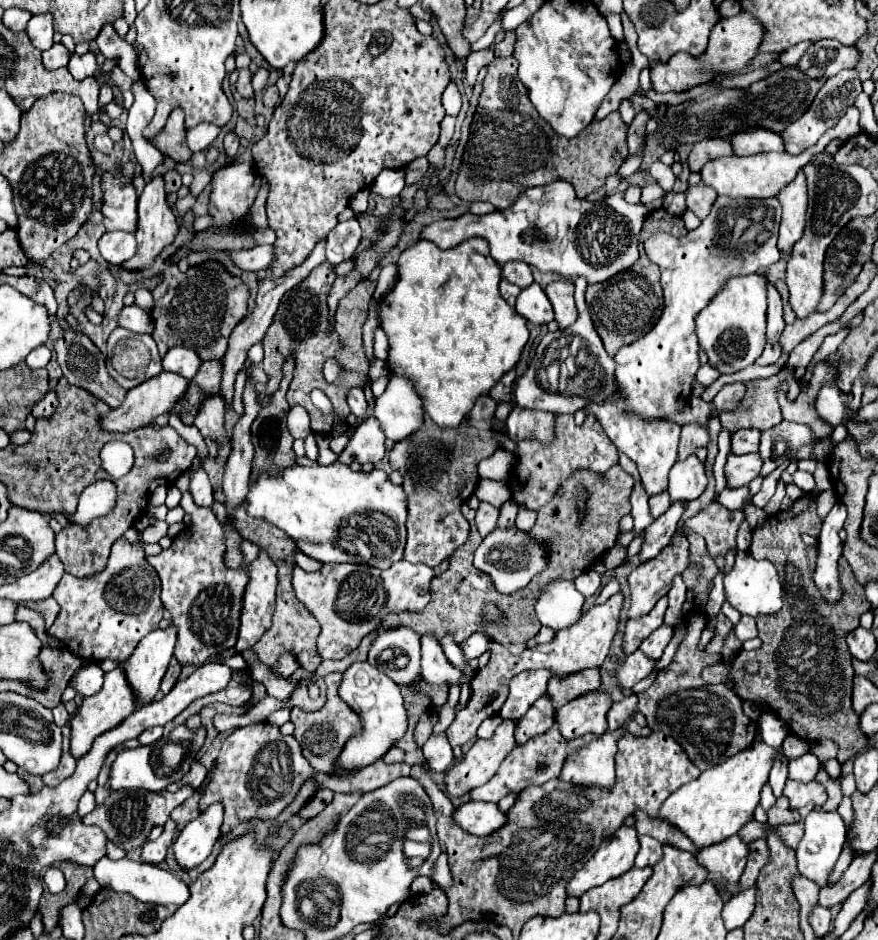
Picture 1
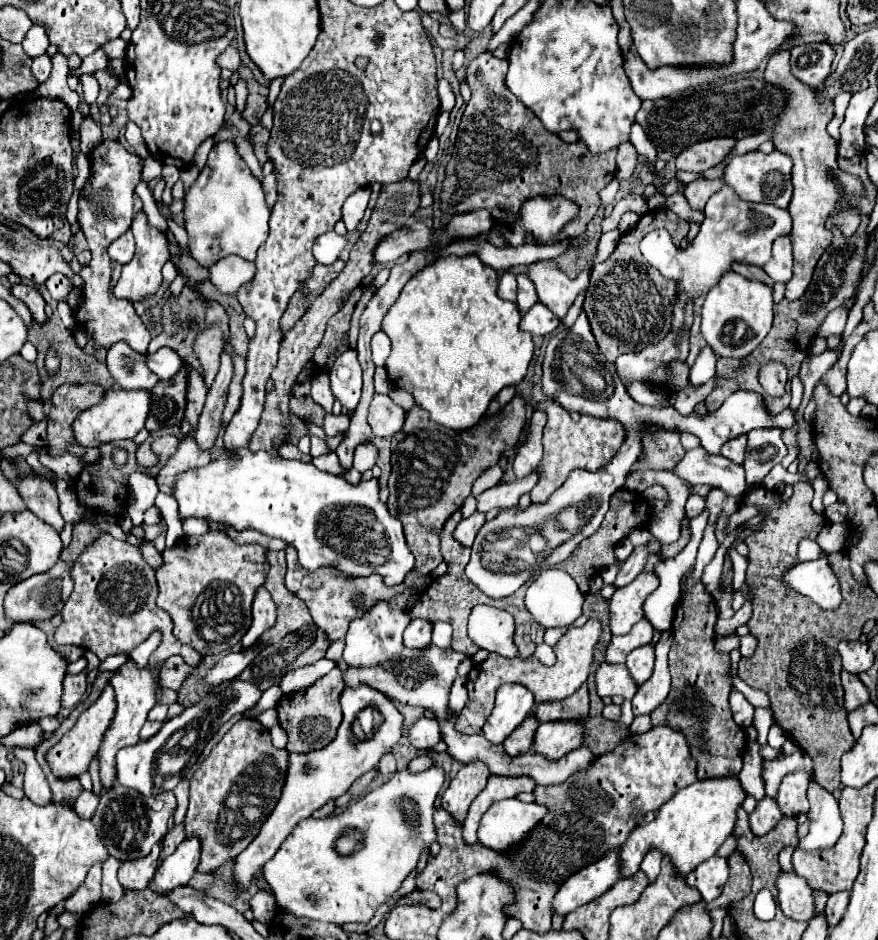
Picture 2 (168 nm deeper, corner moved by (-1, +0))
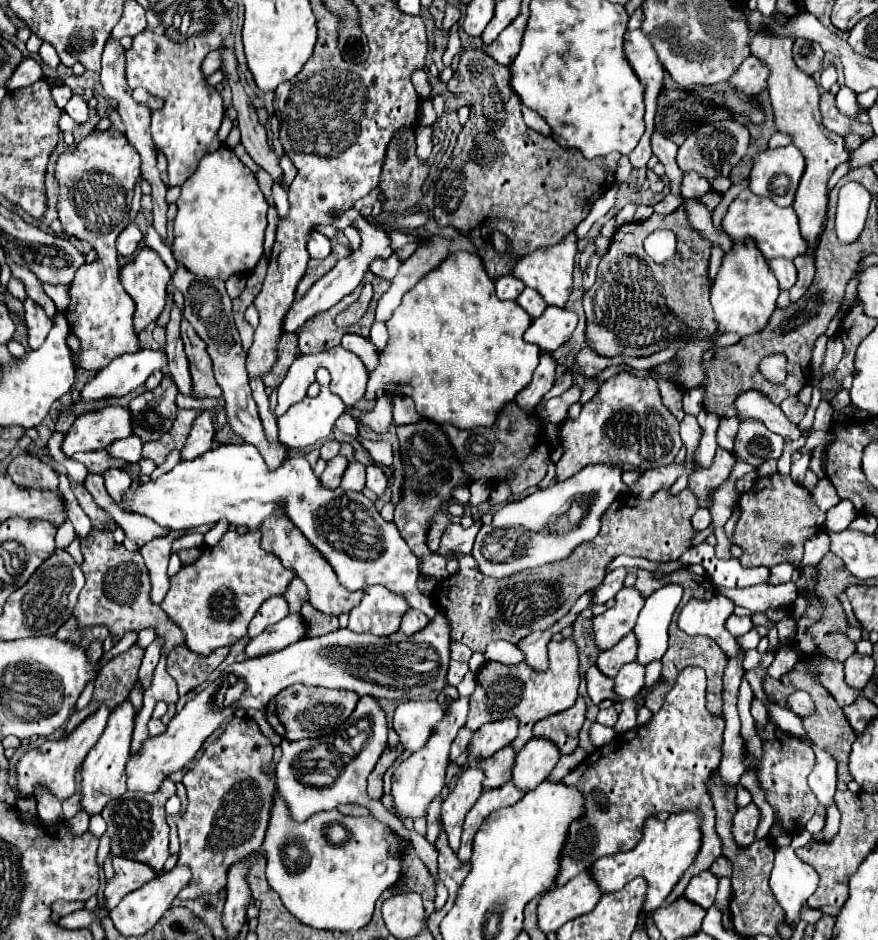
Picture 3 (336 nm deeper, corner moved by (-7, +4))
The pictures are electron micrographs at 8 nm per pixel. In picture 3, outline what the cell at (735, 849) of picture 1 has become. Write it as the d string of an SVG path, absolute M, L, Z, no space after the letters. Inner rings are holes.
M710 869L698 873L694 879L690 879L684 897L702 905L704 909L714 905L714 897L718 891L718 877L714 877L714 873Z

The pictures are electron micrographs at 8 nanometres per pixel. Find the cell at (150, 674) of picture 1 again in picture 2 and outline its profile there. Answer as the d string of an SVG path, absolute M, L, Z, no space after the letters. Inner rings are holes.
M128 659L112 677L112 687L116 693L116 715L112 719L112 725L108 727L108 733L104 733L104 741L100 743L100 749L96 753L100 763L100 781L104 789L112 789L116 783L116 751L128 745L136 745L140 741L140 729L146 723L148 711L154 707L154 691L156 691L156 675L148 669L138 671L132 659Z

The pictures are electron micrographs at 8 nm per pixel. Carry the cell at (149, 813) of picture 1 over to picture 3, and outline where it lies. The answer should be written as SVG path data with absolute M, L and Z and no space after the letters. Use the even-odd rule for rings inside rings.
M166 779L158 793L138 793L138 791L126 791L122 797L110 801L106 809L102 809L102 817L108 823L106 835L110 837L110 849L116 857L126 857L134 861L148 863L150 867L162 871L166 859L170 857L168 849L168 823L164 813L164 803L176 795L176 783L172 779Z

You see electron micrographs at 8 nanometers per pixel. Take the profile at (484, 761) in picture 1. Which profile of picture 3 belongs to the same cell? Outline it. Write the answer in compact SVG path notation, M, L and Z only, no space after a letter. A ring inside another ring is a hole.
M464 769L456 787L450 791L450 795L442 801L442 827L448 833L450 847L456 851L462 839L462 825L464 817L470 811L470 807L478 801L478 797L484 791L484 773L482 769Z

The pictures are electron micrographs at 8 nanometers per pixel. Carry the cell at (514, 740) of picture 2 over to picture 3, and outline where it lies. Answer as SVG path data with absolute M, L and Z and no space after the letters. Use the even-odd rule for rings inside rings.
M506 745L504 749L500 749L492 757L488 757L480 765L480 769L486 773L484 787L500 787L506 781L510 781L512 779L514 761L516 761L516 751L514 751L512 745Z

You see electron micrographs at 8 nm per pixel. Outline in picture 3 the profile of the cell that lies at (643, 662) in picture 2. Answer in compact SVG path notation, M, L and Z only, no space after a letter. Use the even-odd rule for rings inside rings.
M638 661L626 663L620 673L616 675L616 685L614 691L620 697L636 697L638 691L644 687L644 677L646 677L646 667Z

